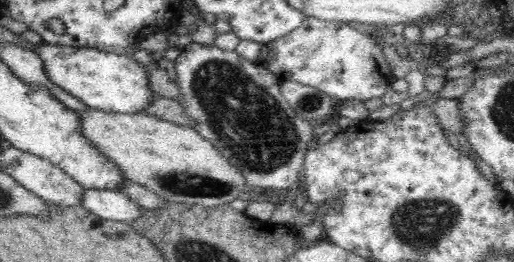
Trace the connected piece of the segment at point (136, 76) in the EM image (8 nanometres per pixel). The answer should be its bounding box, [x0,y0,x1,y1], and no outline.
[33,42,156,114]

